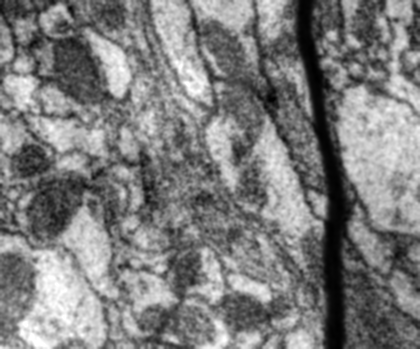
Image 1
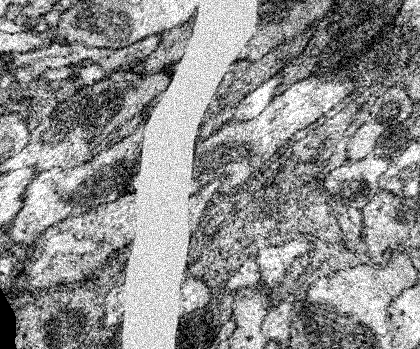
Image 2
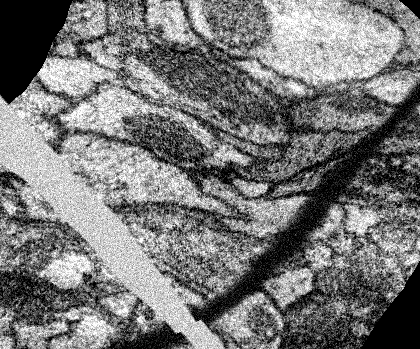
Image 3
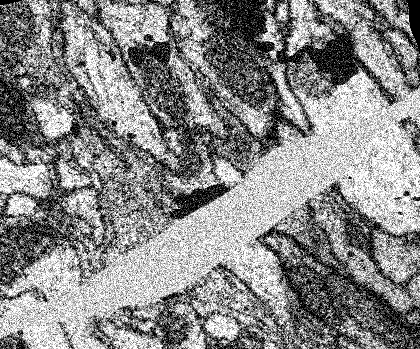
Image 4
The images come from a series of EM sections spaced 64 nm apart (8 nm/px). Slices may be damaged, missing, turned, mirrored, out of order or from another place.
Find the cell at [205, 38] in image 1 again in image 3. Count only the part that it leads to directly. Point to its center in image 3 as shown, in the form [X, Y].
[123, 111]

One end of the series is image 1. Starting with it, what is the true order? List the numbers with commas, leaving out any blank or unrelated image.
1, 2, 4, 3

